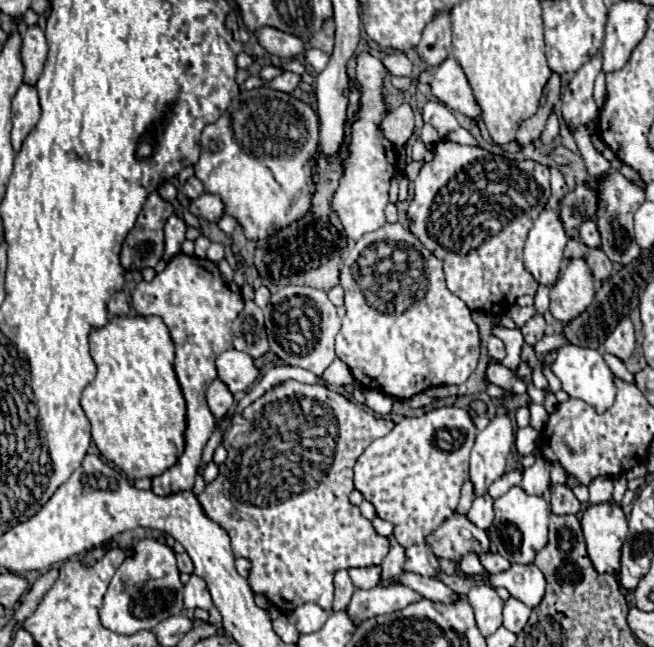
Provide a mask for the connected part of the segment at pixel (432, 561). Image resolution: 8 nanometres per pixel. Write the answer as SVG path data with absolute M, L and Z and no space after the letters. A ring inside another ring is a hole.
M422 543L422 545L412 545L406 549L404 569L436 579L440 571L440 563L438 563L438 557L432 553L432 549L428 549L428 543Z

